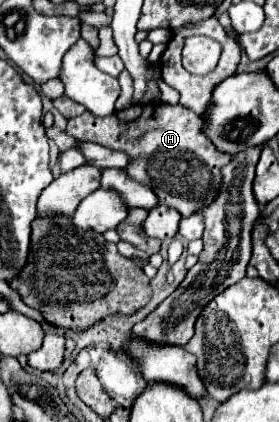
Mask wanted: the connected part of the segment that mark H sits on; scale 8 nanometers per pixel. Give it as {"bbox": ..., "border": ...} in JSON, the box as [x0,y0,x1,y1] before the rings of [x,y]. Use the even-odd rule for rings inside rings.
{"bbox":[65,104,231,216],"border":[[[135,104],[105,118],[95,118],[91,112],[85,112],[71,118],[65,132],[75,140],[97,142],[105,148],[127,152],[131,164],[125,172],[137,182],[155,186],[159,202],[177,208],[181,216],[191,216],[215,200],[221,186],[221,166],[231,158],[219,152],[205,136],[205,122],[179,104]]]}

